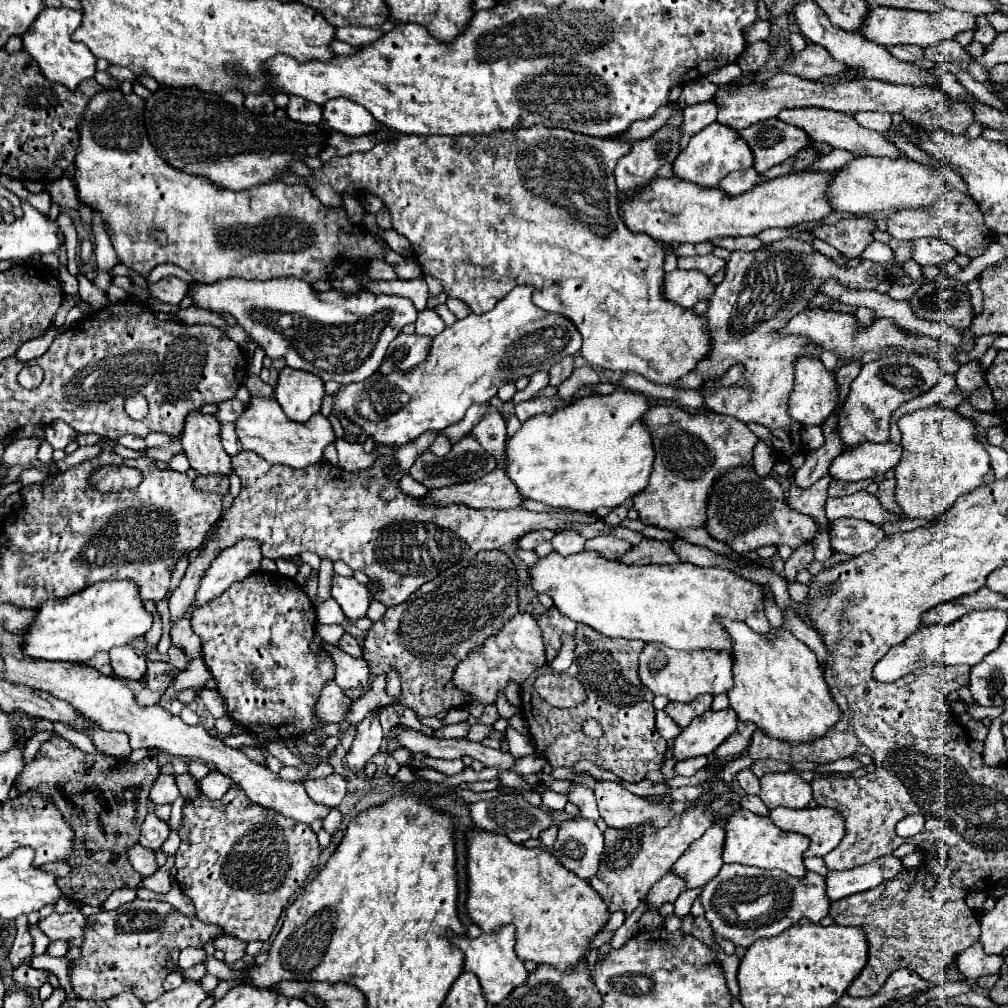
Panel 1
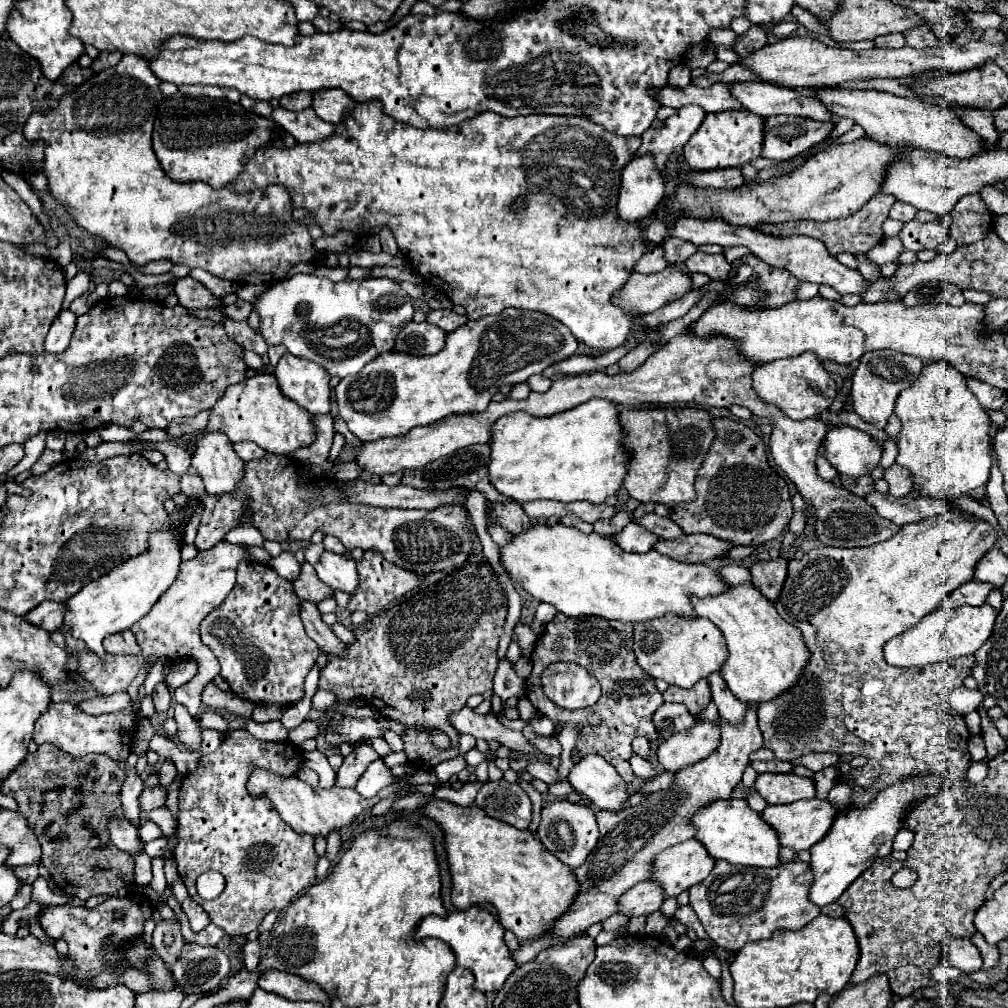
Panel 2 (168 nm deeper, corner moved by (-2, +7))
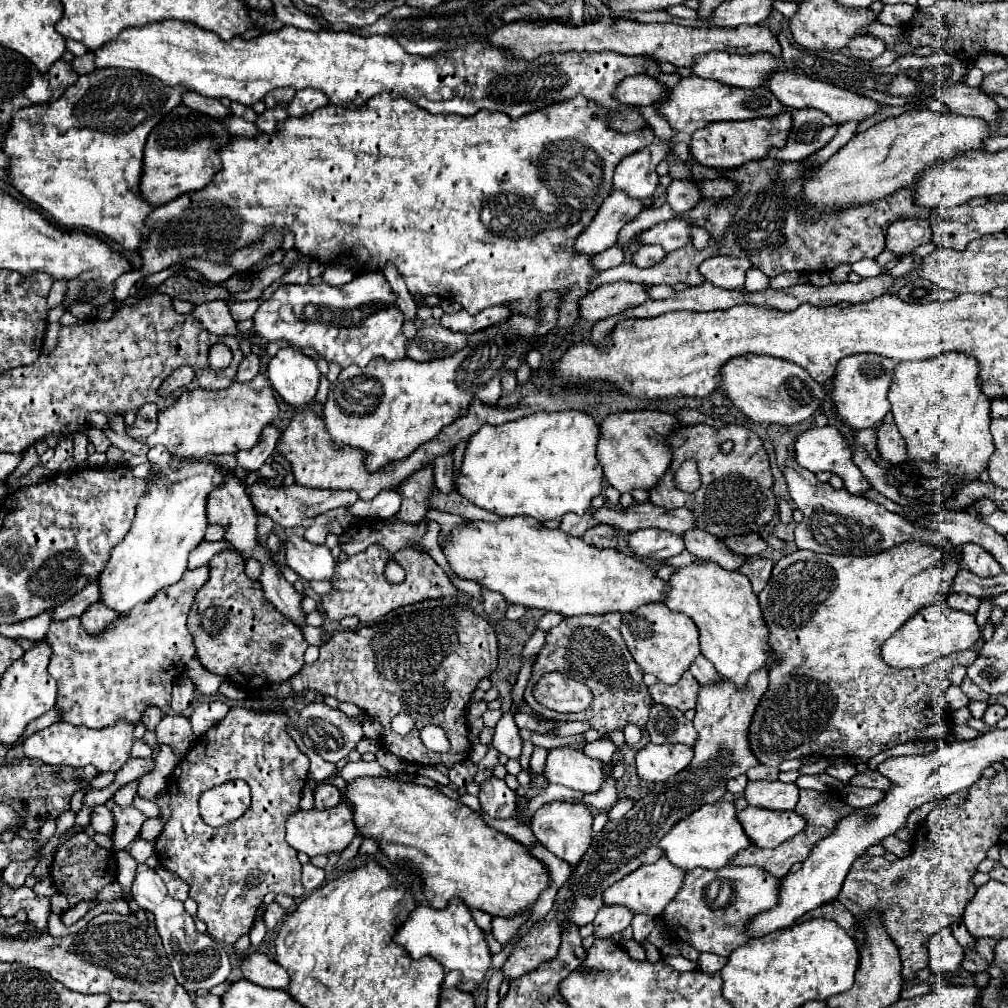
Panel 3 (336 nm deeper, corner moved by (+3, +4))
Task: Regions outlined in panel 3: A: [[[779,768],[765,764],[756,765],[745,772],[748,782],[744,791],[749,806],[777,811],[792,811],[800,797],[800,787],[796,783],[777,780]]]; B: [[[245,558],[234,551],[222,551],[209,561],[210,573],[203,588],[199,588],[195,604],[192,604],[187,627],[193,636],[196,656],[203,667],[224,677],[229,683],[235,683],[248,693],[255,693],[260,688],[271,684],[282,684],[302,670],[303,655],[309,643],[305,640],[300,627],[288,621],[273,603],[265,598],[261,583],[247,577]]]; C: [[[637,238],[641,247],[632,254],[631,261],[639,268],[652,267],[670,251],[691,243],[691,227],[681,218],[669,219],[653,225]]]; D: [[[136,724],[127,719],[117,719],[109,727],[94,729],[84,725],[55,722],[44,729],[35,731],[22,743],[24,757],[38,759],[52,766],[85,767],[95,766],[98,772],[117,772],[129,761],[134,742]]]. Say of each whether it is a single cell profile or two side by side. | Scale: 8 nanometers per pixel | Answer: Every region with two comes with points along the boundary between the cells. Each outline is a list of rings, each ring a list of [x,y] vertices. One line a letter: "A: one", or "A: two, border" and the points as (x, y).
A: two, border (776, 780), (757, 779), (748, 781)
B: one
C: two, border (641, 245), (656, 243), (668, 253)
D: one

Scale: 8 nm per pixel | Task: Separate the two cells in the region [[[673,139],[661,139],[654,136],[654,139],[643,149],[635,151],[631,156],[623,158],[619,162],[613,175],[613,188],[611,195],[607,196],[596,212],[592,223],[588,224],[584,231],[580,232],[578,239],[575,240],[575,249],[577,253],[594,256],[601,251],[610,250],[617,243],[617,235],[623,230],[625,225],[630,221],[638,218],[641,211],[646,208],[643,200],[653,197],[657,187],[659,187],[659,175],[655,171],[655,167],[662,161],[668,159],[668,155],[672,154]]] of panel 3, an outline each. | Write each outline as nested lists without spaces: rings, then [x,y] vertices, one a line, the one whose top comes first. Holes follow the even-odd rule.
[[[654,136],[647,147],[624,157],[614,171],[614,190],[625,191],[635,199],[647,200],[653,197],[660,184],[660,176],[655,171],[655,167],[672,154],[673,144],[672,138],[665,140]]]
[[[613,190],[596,212],[592,223],[575,240],[577,253],[594,256],[610,250],[617,243],[617,235],[630,221],[638,218],[646,208],[642,199],[635,199],[625,191]]]

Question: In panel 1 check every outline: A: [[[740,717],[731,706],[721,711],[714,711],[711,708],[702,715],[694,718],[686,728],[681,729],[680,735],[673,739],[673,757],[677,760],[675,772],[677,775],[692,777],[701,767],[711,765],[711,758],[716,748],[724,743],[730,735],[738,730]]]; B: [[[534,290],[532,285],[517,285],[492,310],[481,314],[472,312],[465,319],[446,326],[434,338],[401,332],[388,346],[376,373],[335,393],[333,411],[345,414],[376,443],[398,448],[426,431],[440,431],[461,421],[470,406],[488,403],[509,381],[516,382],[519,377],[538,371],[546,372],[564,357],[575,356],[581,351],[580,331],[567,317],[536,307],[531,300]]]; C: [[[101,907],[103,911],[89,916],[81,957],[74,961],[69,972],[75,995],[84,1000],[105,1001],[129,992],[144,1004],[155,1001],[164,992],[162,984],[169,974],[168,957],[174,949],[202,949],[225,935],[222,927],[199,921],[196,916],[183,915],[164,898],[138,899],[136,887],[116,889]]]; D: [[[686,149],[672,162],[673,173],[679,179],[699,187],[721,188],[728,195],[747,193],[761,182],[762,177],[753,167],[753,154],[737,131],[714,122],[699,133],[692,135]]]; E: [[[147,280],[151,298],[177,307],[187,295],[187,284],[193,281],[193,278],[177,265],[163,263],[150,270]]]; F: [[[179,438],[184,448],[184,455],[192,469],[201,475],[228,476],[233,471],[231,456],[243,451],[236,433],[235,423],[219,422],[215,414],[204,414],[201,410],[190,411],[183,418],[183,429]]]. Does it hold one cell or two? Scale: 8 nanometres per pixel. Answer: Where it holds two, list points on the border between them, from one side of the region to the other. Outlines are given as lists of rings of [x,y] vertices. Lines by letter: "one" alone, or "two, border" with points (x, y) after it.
A: two, border (710, 758), (705, 755), (699, 755), (677, 761)
B: two, border (431, 338), (427, 355), (415, 366), (404, 371), (393, 370), (387, 374), (376, 372)
C: two, border (136, 898), (116, 908), (103, 910)
D: two, border (752, 166), (729, 173), (720, 182), (721, 187)
E: two, border (148, 282), (154, 282), (163, 276), (174, 275), (187, 283)
F: two, border (220, 422), (219, 439), (223, 449), (231, 455)

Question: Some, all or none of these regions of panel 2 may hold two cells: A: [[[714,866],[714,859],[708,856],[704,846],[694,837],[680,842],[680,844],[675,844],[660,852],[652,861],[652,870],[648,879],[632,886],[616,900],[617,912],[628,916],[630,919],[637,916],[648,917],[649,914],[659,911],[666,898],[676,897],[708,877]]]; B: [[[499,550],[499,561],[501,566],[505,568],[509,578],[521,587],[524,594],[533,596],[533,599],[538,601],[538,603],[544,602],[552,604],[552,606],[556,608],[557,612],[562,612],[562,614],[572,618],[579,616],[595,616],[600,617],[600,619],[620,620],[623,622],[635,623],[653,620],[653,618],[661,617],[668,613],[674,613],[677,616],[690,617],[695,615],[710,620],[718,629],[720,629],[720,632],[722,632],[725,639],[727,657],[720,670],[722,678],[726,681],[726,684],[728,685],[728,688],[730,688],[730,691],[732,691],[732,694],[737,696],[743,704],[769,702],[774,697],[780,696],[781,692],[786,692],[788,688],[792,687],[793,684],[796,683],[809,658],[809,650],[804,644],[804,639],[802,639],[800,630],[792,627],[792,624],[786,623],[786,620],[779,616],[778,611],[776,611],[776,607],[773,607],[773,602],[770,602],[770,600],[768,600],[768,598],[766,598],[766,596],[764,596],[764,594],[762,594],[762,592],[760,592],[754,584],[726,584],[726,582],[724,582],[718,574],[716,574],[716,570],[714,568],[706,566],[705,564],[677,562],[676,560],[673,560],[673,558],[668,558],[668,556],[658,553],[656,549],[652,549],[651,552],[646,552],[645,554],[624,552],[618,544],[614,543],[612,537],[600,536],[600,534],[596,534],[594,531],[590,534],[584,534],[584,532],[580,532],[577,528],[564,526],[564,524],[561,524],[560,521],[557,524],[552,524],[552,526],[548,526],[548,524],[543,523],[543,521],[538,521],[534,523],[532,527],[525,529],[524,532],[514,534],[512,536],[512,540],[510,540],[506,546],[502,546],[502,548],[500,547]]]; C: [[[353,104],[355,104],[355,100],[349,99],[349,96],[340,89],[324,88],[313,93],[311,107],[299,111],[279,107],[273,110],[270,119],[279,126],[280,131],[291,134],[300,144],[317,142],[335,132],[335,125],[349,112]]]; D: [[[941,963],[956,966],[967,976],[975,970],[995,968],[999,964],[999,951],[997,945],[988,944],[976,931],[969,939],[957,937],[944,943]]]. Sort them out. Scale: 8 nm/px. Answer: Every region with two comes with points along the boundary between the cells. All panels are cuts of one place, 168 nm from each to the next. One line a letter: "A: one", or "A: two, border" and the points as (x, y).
A: two, border (646, 879), (654, 882), (665, 898)
B: two, border (729, 585), (723, 591), (713, 594), (693, 595), (689, 599), (693, 614)
C: two, border (311, 106), (312, 110), (321, 119), (334, 125)
D: two, border (969, 939), (981, 957), (982, 968)

